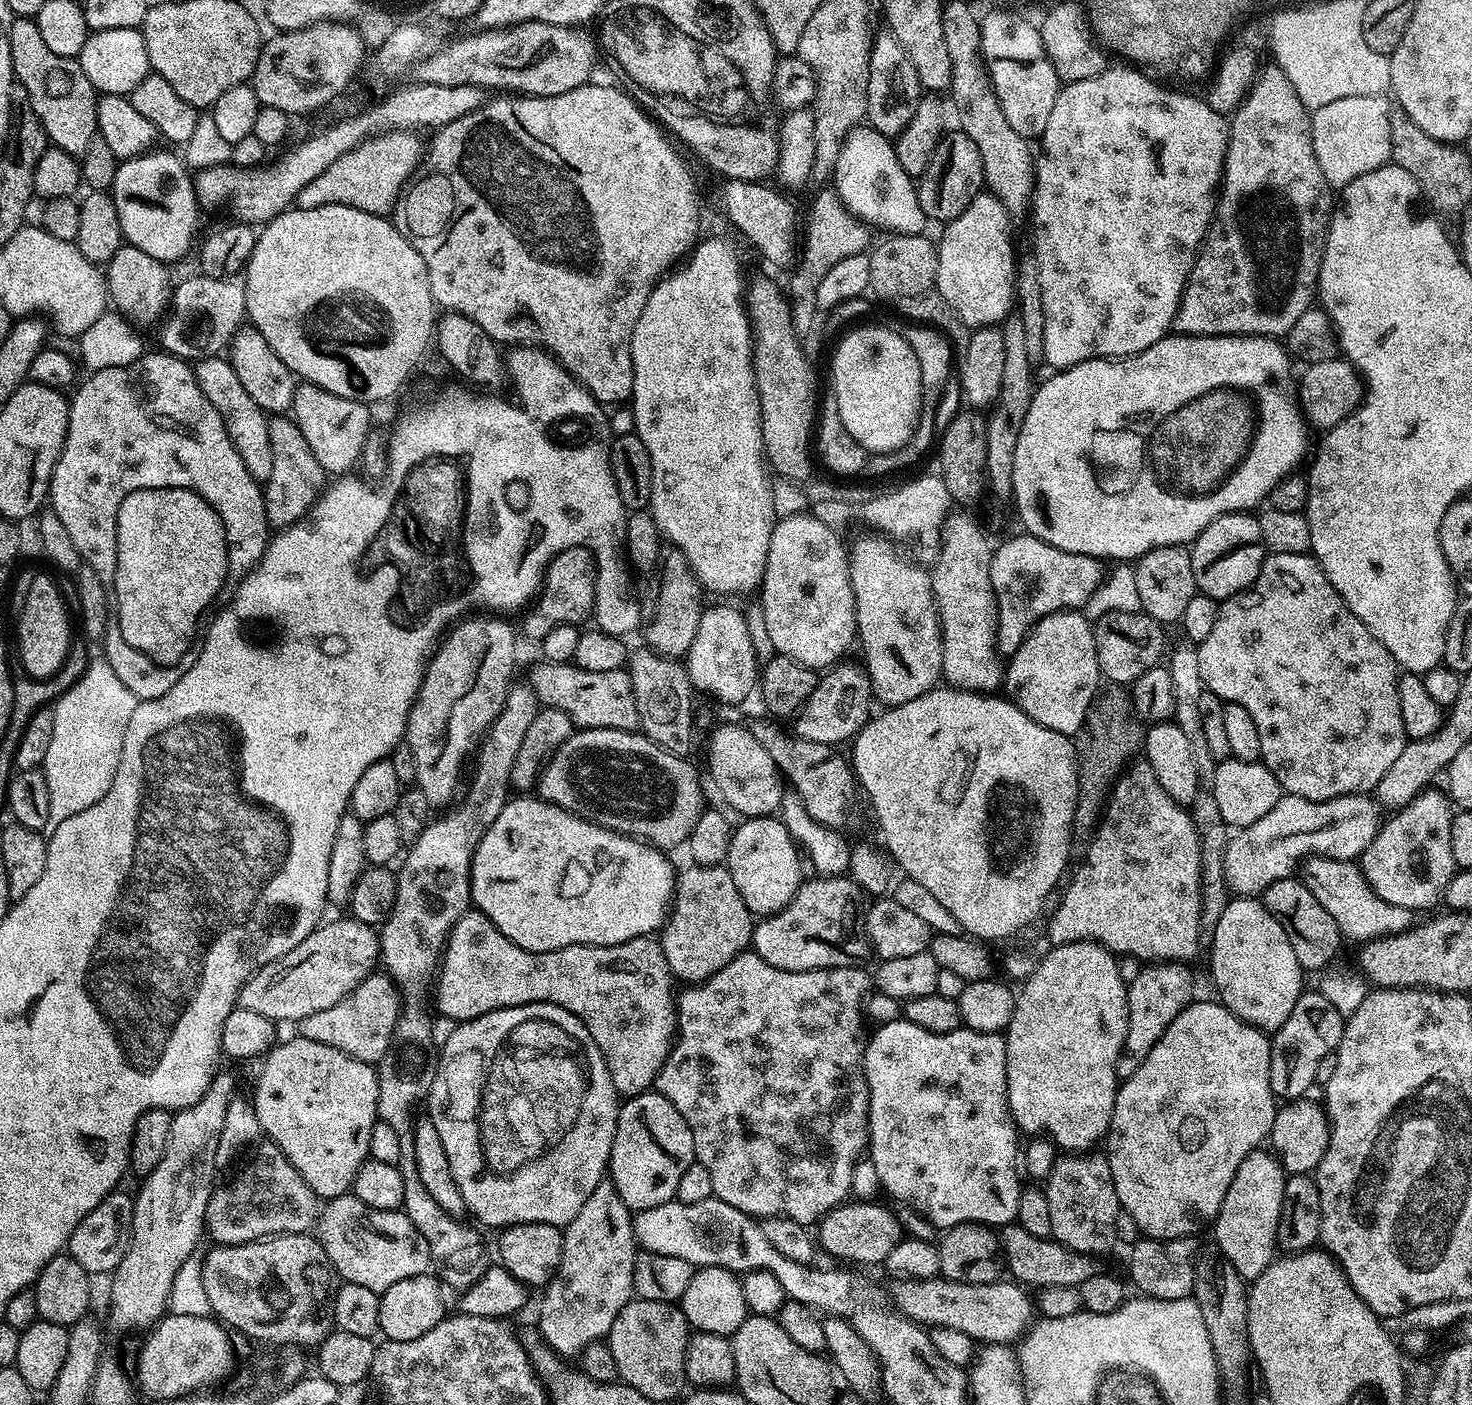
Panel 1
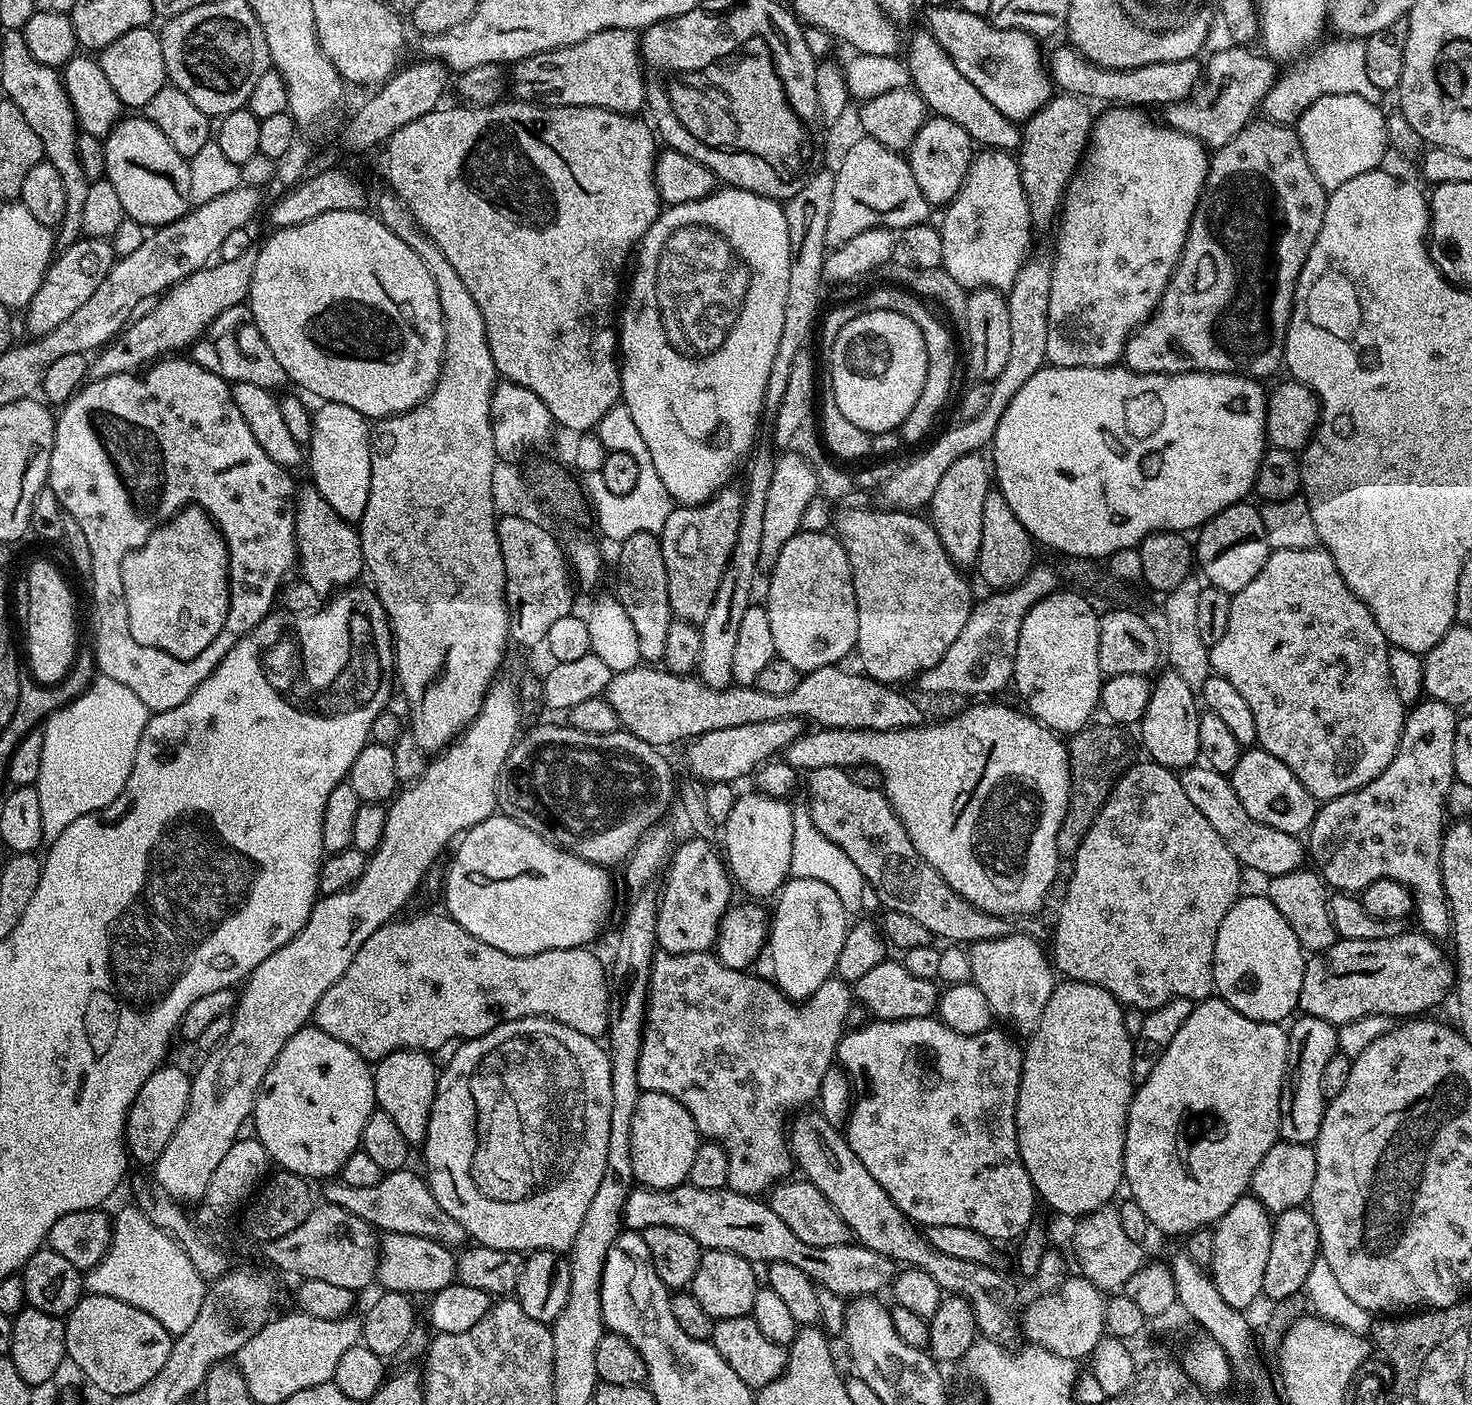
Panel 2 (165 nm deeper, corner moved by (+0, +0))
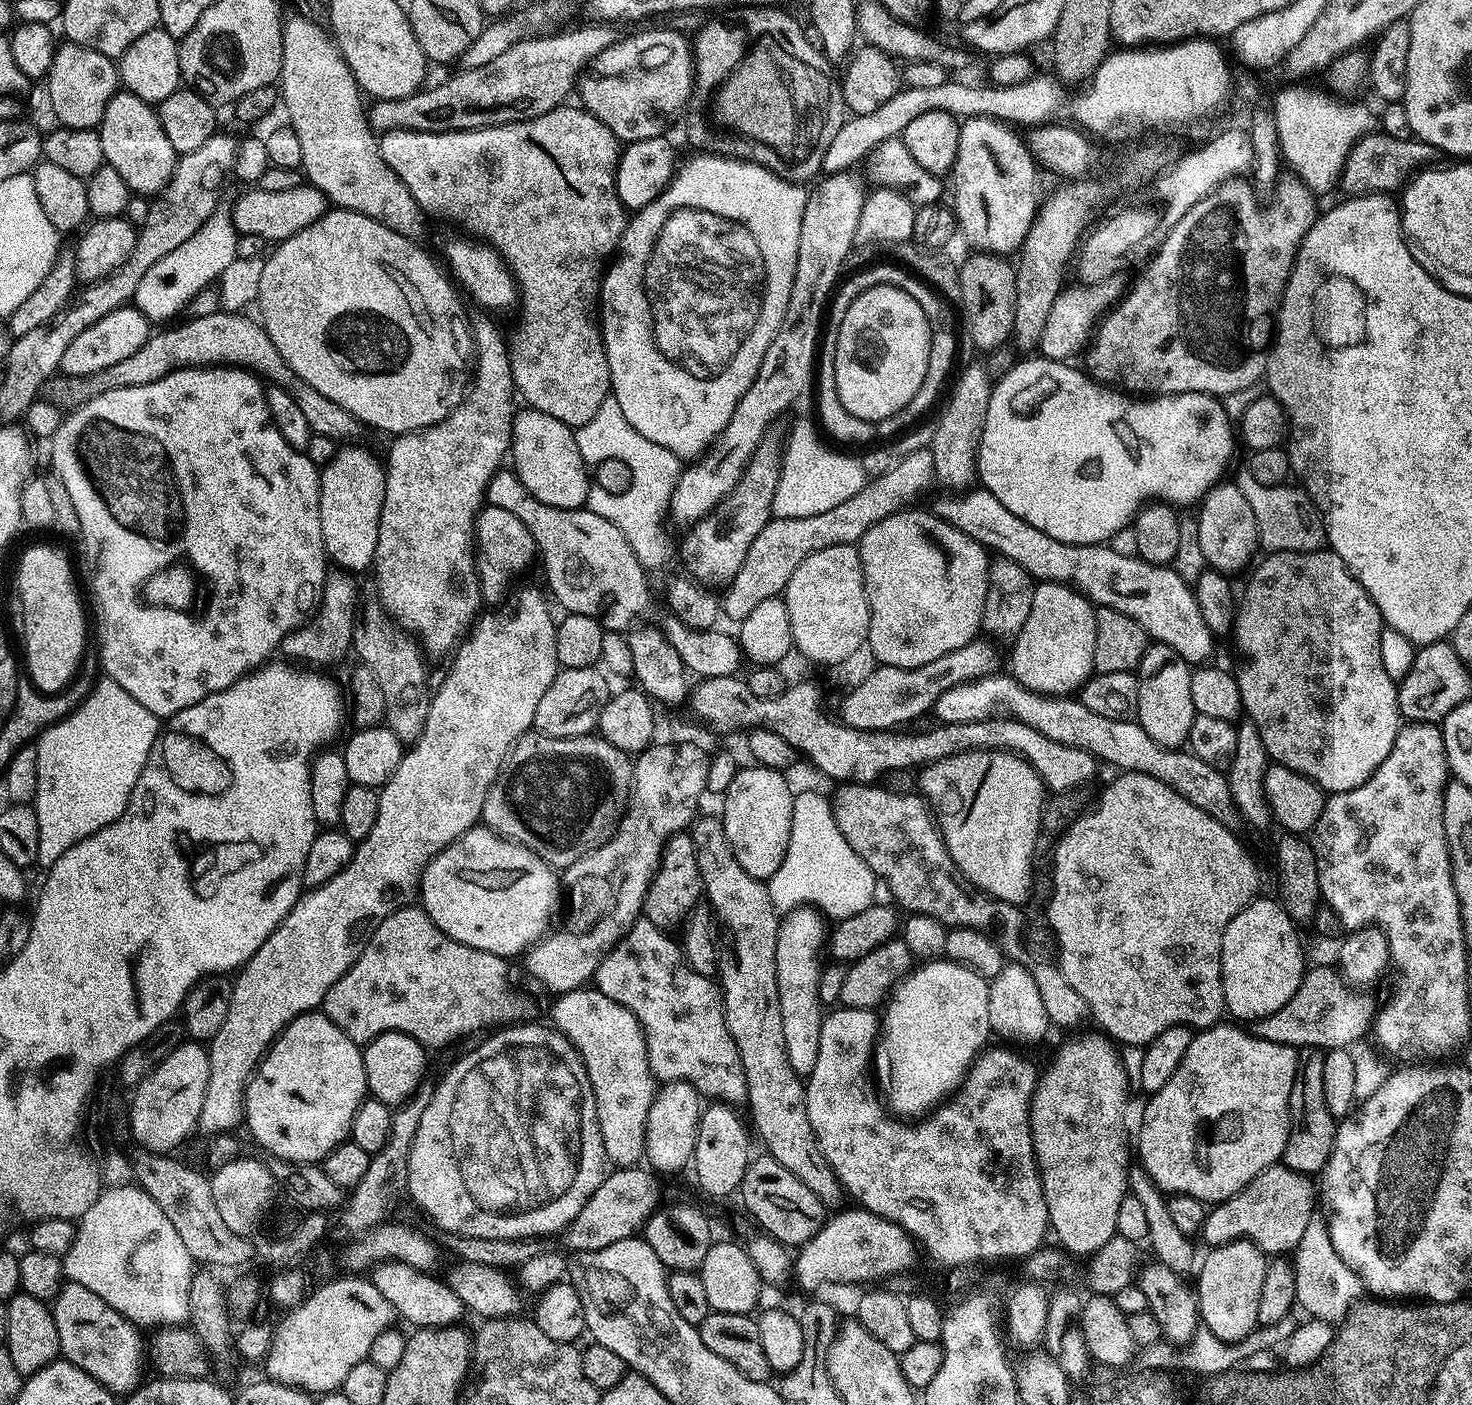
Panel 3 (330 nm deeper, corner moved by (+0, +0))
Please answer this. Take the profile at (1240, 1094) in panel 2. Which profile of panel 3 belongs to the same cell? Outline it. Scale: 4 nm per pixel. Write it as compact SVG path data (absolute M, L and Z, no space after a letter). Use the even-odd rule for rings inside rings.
M1221 1022L1197 1031L1193 1035L1190 1042L1190 1050L1186 1050L1186 1058L1182 1058L1182 1062L1178 1066L1178 1070L1174 1070L1174 1078L1170 1078L1170 1082L1166 1082L1166 1086L1162 1086L1162 1090L1151 1093L1147 1097L1148 1105L1144 1108L1144 1117L1140 1120L1140 1141L1135 1141L1134 1148L1140 1151L1139 1167L1146 1170L1146 1174L1150 1174L1150 1178L1155 1182L1161 1190L1167 1193L1190 1194L1194 1198L1203 1200L1205 1205L1215 1206L1222 1200L1228 1200L1234 1194L1238 1194L1246 1187L1253 1178L1258 1174L1262 1174L1262 1170L1266 1170L1271 1164L1277 1163L1284 1155L1284 1147L1288 1141L1288 1125L1290 1124L1290 1090L1294 1086L1294 1078L1296 1077L1296 1066L1298 1063L1297 1049L1291 1048L1289 1044L1279 1044L1278 1042L1266 1042L1253 1034L1251 1031L1243 1032L1235 1023L1227 1024Z

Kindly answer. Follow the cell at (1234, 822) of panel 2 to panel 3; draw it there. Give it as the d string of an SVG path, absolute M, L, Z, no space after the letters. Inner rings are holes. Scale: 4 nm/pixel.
M993 674L977 680L968 680L965 684L954 686L938 698L934 716L940 724L965 724L966 722L982 722L983 720L1017 720L1038 734L1046 734L1046 738L1054 738L1054 742L1062 742L1066 746L1074 746L1078 750L1086 750L1099 761L1113 764L1121 773L1137 772L1150 774L1150 778L1158 778L1166 782L1182 798L1194 802L1206 814L1227 821L1228 811L1233 811L1231 792L1228 789L1227 775L1221 769L1202 762L1191 750L1180 748L1163 748L1136 720L1119 720L1118 718L1102 718L1102 714L1094 714L1094 710L1086 710L1086 706L1078 698L1068 696L1046 696L1019 684L1011 674Z

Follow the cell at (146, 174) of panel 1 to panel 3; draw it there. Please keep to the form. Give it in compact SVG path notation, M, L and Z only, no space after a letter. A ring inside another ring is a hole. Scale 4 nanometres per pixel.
M117 90L106 106L98 131L106 163L122 174L133 194L151 197L168 185L168 179L176 168L178 153L174 146L170 146L170 138L166 138L166 130L162 130L160 113L153 105L133 92Z

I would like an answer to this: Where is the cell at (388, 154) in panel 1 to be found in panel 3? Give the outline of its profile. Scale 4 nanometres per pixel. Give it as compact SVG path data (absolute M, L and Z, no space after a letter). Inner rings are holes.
M256 186L251 190L244 190L237 198L236 205L230 208L232 225L237 233L240 236L257 236L269 242L279 242L298 234L298 230L306 230L310 222L329 211L328 200L318 189L311 186L296 187L284 186L279 190L273 190Z

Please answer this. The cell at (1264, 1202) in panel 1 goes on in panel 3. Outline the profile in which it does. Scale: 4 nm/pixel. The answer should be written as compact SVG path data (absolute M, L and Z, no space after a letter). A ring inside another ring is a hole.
M1232 1240L1228 1244L1209 1247L1207 1251L1204 1261L1203 1256L1199 1261L1200 1277L1194 1283L1198 1320L1221 1342L1236 1344L1258 1327L1258 1302L1262 1296L1262 1282L1268 1273L1269 1261L1258 1245L1249 1240Z

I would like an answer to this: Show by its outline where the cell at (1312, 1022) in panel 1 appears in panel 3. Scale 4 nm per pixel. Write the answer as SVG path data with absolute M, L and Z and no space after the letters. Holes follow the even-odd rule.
M1301 1048L1298 1052L1296 1077L1294 1086L1290 1090L1288 1141L1282 1157L1283 1164L1295 1172L1305 1174L1323 1172L1334 1146L1338 1120L1327 1109L1325 1091L1322 1090L1322 1066L1325 1053L1325 1049L1322 1048Z

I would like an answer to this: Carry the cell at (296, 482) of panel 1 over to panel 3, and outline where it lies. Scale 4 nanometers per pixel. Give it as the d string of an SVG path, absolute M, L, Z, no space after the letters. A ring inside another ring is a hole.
M336 570L329 575L324 583L324 593L318 602L318 613L313 615L302 628L290 632L280 643L279 651L293 656L296 660L305 660L308 664L336 664L352 648L352 635L358 619L358 604L356 608L356 584L351 575Z

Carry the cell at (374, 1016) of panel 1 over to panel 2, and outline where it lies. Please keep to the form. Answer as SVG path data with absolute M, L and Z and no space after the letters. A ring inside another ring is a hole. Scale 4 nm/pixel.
M424 912L421 916L410 917L409 920L400 919L396 918L383 924L378 930L374 930L374 934L370 934L370 938L366 938L366 942L362 942L362 946L358 950L358 954L354 954L354 962L350 962L346 974L342 974L342 978L338 978L338 982L334 982L334 986L330 986L330 990L326 990L322 994L318 1006L312 1012L311 1023L315 1027L330 1034L330 1038L338 1038L338 1042L346 1042L346 1046L350 1046L350 1050L357 1052L363 1060L375 1062L381 1060L386 1054L397 1052L403 1048L414 1048L431 1054L438 1046L442 1046L442 1042L450 1042L450 1038L455 1036L459 1036L461 1041L473 1040L475 1036L481 1036L494 1030L502 1021L517 1020L527 1016L547 1016L549 1020L557 1020L559 1024L570 1026L570 1030L578 1030L578 1034L586 1034L593 1038L603 1037L607 1033L610 984L606 979L606 964L605 961L603 964L594 953L588 952L592 950L587 947L559 948L558 950L539 952L533 956L515 956L514 954L506 954L502 950L494 950L494 946L486 946L486 942L482 942L478 938L474 938L474 934L462 930L462 926L458 926L458 922L454 922L447 914L439 916L436 912Z

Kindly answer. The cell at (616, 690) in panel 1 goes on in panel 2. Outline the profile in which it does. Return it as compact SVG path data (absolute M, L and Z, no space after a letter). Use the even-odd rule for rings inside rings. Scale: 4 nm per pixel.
M831 664L801 675L796 689L779 696L762 694L755 686L712 688L691 675L676 676L660 666L638 666L613 675L606 699L614 706L614 714L618 714L627 731L661 750L667 749L667 744L687 741L710 730L726 730L726 726L746 726L791 716L804 722L813 720L813 725L822 728L869 728L886 732L925 723L926 716L908 696L901 698L900 708L896 704L884 708L886 686L871 676L856 672L847 672L844 666Z

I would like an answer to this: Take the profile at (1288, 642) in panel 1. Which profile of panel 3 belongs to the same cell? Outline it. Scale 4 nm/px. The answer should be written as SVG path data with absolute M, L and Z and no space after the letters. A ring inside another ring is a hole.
M1331 550L1319 552L1273 552L1263 557L1265 560L1256 568L1252 581L1248 584L1248 593L1242 596L1242 607L1238 612L1238 632L1240 628L1240 646L1248 665L1244 674L1239 675L1240 693L1244 702L1244 712L1258 728L1258 734L1265 744L1265 750L1275 763L1286 766L1306 778L1310 778L1325 793L1345 792L1362 786L1386 762L1390 750L1394 746L1394 738L1398 738L1402 727L1402 717L1398 706L1397 681L1386 674L1386 666L1382 666L1382 630L1385 622L1380 616L1378 606L1366 594L1366 590L1352 577L1352 572L1344 565L1342 558Z

